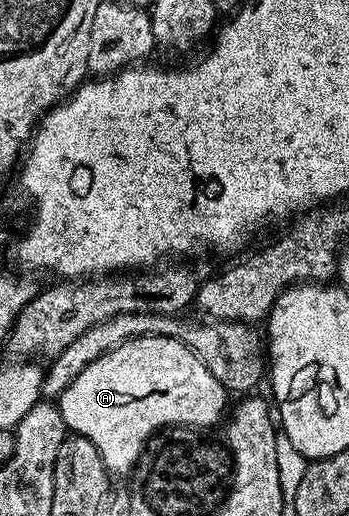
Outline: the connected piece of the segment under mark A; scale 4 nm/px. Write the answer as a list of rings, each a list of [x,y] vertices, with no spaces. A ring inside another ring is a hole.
[[[139,336],[133,340],[122,342],[117,348],[110,350],[102,358],[90,362],[90,366],[86,366],[86,370],[82,370],[82,374],[78,374],[78,378],[74,378],[74,382],[70,382],[70,386],[66,386],[66,390],[58,398],[58,407],[64,419],[65,429],[77,436],[85,436],[96,447],[96,453],[102,458],[104,465],[108,467],[109,473],[117,474],[116,472],[131,473],[135,469],[140,462],[140,457],[143,455],[148,441],[159,430],[164,430],[171,426],[202,428],[202,426],[210,424],[217,423],[216,425],[219,425],[226,409],[229,407],[228,399],[230,399],[228,389],[222,386],[222,382],[218,382],[218,378],[214,378],[214,374],[210,374],[210,370],[206,370],[206,366],[202,366],[200,359],[182,341],[175,340],[169,336]]]

